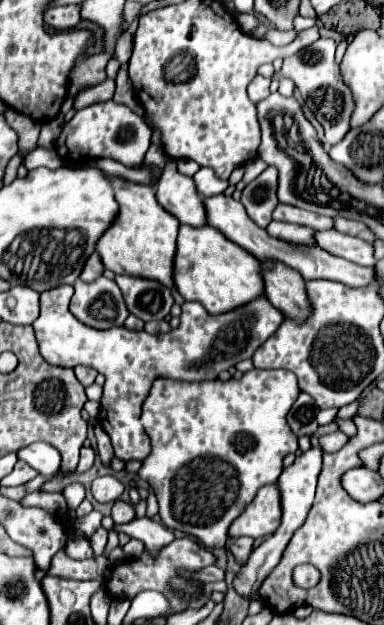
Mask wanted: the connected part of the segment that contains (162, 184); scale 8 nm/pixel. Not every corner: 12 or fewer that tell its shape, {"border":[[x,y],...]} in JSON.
{"border":[[164,157],[156,199],[180,223],[208,223],[192,177]]}

